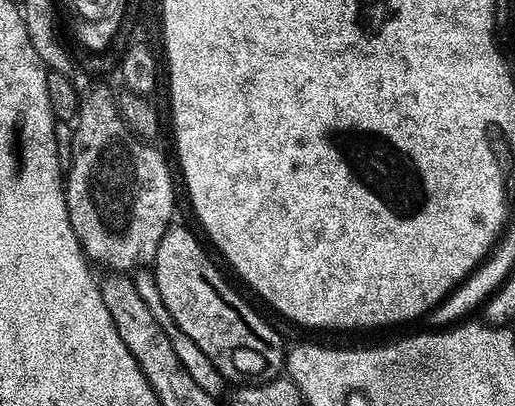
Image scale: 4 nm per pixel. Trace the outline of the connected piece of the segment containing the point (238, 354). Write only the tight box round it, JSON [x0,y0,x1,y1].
[151,226,287,385]

